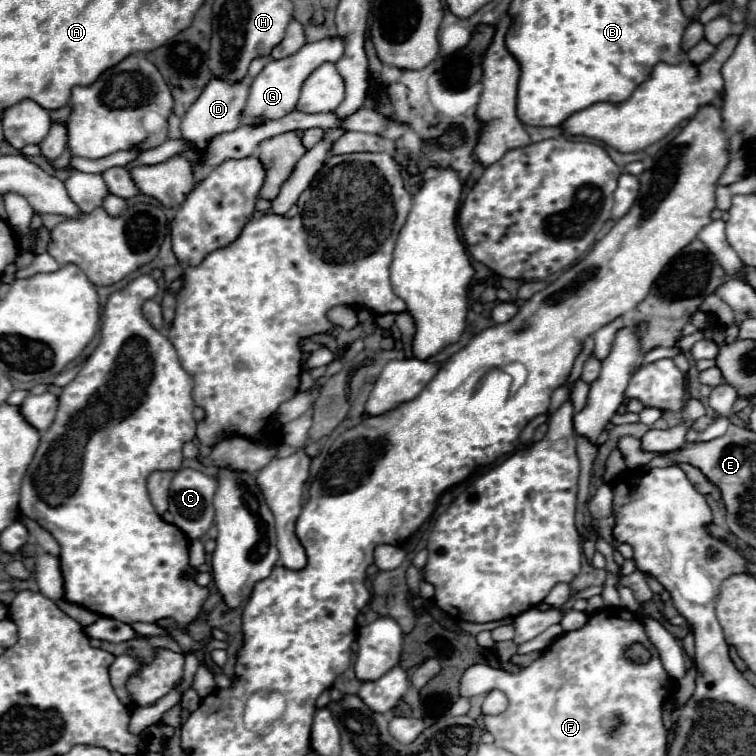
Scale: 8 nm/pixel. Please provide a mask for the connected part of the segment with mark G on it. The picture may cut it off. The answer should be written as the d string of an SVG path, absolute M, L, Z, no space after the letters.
M328 37L328 39L322 39L322 41L316 41L316 43L306 43L298 53L286 57L286 59L280 59L280 61L270 61L262 71L260 75L252 81L250 85L250 93L252 93L252 99L248 99L246 103L246 109L242 111L242 115L246 119L250 117L266 117L268 119L280 119L284 117L286 113L290 113L294 107L296 107L296 101L298 101L298 91L304 83L304 79L316 69L320 67L322 63L330 61L330 63L336 63L344 53L344 41L342 37Z

